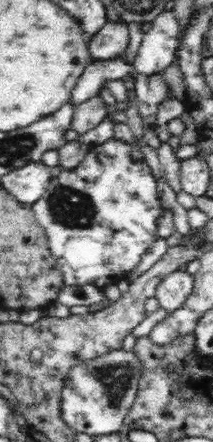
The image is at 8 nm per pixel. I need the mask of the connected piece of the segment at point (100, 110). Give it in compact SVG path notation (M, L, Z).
M97 95L74 107L71 129L78 134L86 134L88 130L92 130L106 121L109 116L111 113L108 112L106 103L100 95Z

